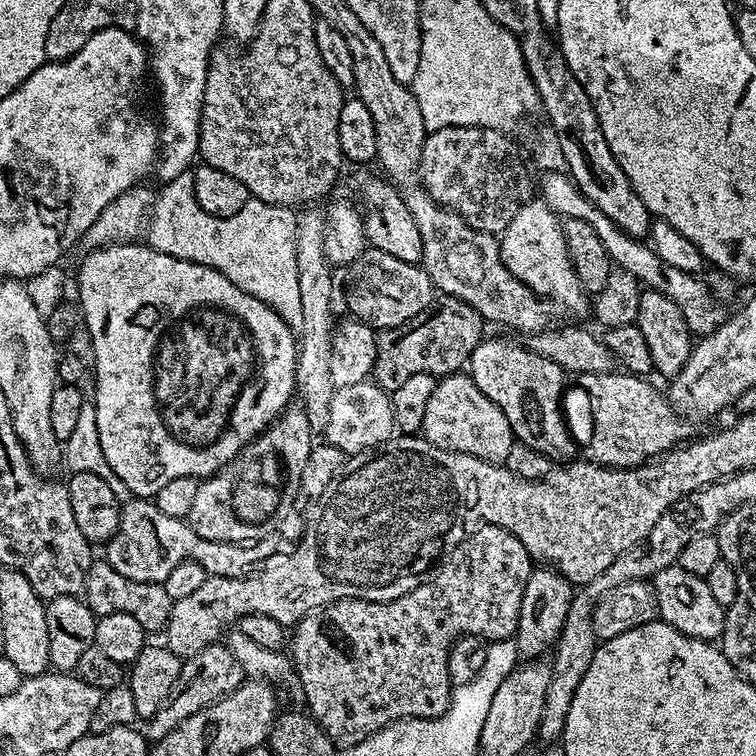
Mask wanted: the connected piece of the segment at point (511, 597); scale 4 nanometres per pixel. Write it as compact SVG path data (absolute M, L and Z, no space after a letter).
M483 523L475 532L470 533L457 548L447 553L446 559L439 565L440 573L433 580L425 579L414 590L393 600L339 600L326 605L325 608L318 608L316 611L306 614L291 629L290 655L304 687L307 711L324 727L328 737L340 750L354 747L358 742L370 738L370 734L382 730L395 720L425 720L441 716L452 701L454 685L448 673L448 652L452 648L452 643L459 640L461 636L480 636L485 642L513 639L518 626L518 610L522 610L522 590L526 590L526 578L530 578L533 567L534 561L531 554L526 550L526 546L522 546L522 542L518 542L518 538L514 534L493 524Z

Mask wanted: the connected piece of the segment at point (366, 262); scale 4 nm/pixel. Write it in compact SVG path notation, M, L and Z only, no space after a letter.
M368 246L354 263L347 265L348 289L344 296L348 299L347 310L353 317L375 330L402 326L402 322L410 322L414 314L422 314L426 306L434 299L432 279L428 271L420 264L402 262L402 258L394 258L394 254L386 254L386 250Z

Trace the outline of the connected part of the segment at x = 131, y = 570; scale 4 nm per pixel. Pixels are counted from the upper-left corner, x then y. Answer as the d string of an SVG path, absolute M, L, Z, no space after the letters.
M132 498L121 507L118 530L106 542L106 559L110 566L114 566L114 570L118 570L118 574L126 574L126 578L134 578L138 582L163 584L170 570L174 570L174 566L183 560L198 562L198 566L202 566L209 576L236 580L249 575L257 566L271 561L277 555L274 537L269 534L263 540L243 544L207 540L189 526L187 519L169 518L167 514L162 514L162 510L158 510L151 499Z

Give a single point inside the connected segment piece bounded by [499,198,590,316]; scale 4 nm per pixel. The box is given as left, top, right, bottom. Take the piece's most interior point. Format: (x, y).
(533, 247)

